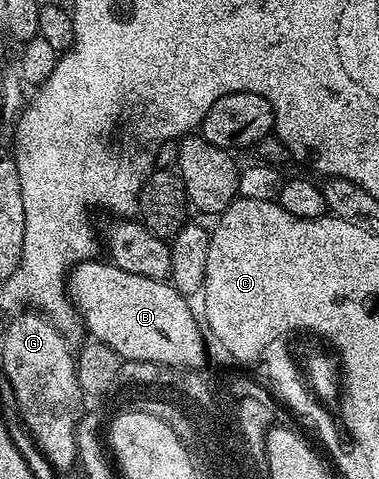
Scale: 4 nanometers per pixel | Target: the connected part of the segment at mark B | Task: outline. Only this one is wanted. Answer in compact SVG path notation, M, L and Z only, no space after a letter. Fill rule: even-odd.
M90 260L73 267L67 279L67 293L73 299L78 319L93 333L90 335L111 347L122 360L129 361L130 358L137 362L133 364L174 368L204 367L206 335L202 323L199 318L197 323L189 307L190 299L180 294L168 281L123 272L123 268L114 266L108 260ZM93 278L97 280L93 294L85 294L85 286Z

